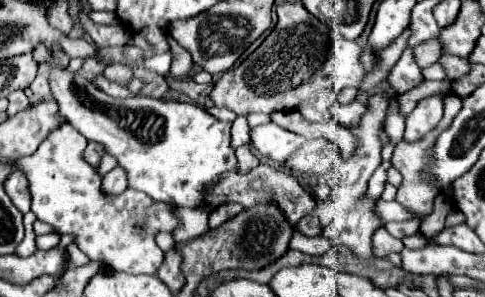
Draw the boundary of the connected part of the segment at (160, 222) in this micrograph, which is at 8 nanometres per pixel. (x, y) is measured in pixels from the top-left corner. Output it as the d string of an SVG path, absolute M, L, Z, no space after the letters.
M62 124L48 134L48 138L40 144L40 148L30 158L20 158L16 162L16 166L26 172L30 182L32 212L36 214L38 220L50 224L56 234L72 234L74 244L92 260L98 260L98 262L104 260L104 264L108 264L118 272L156 274L156 270L164 262L164 252L156 244L156 232L172 234L180 226L180 220L176 216L176 206L156 202L148 194L132 188L126 188L122 194L116 194L116 196L106 194L102 190L102 176L82 156L86 150L86 144L88 140L72 124Z

